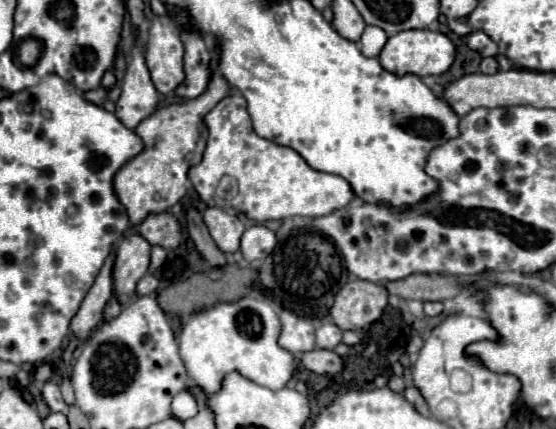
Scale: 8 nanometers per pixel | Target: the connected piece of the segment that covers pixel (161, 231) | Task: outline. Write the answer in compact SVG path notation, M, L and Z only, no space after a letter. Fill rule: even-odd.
M169 212L147 216L143 220L143 224L139 226L139 234L145 236L151 246L165 244L165 248L169 248L169 250L177 248L179 246L179 240L181 240L179 222Z

